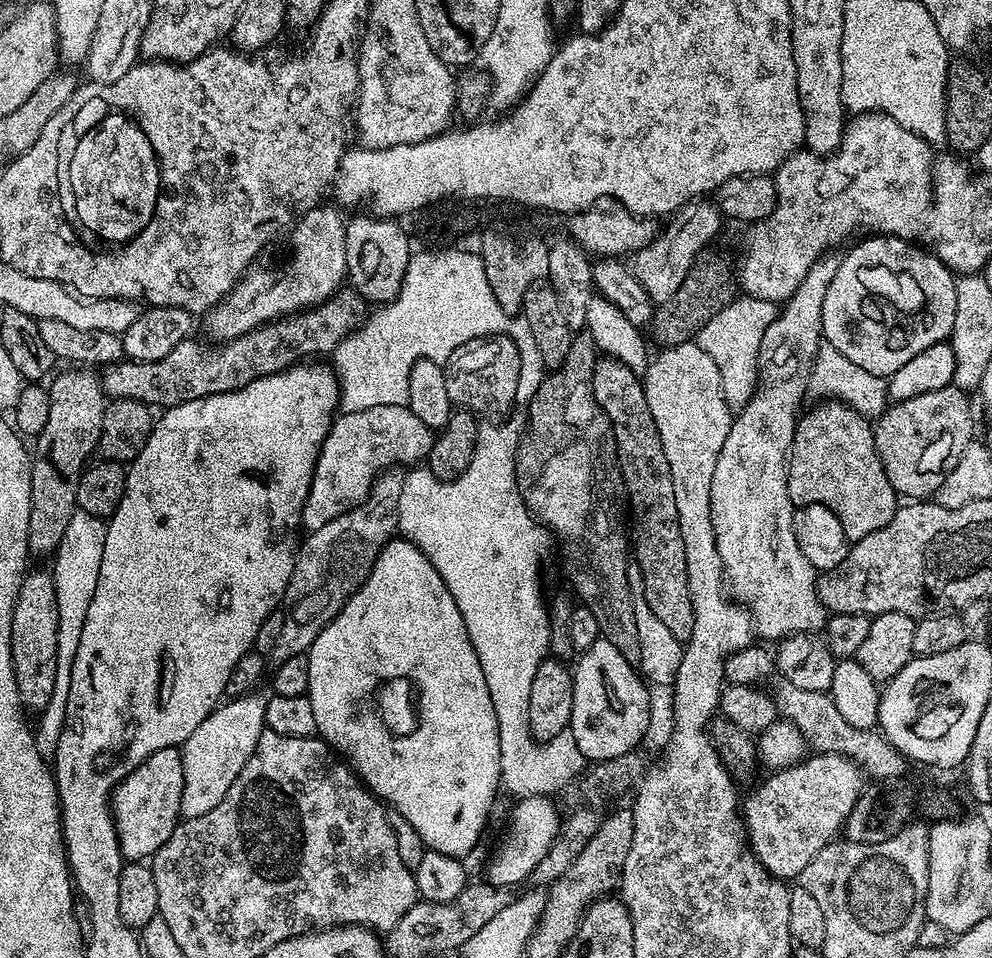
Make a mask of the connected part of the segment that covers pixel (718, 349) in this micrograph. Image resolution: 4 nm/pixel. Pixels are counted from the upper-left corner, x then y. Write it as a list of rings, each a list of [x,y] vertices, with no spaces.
[[[744,294],[732,299],[724,308],[720,308],[694,337],[694,343],[702,350],[706,350],[710,358],[714,358],[714,366],[718,366],[724,397],[728,407],[733,410],[743,408],[745,402],[756,393],[758,383],[756,363],[762,334],[776,315],[778,315],[777,305],[757,296]]]

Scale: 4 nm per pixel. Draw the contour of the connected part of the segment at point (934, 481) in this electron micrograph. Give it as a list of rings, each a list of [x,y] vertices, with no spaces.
[[[949,386],[942,390],[930,390],[909,400],[895,401],[884,409],[875,421],[878,458],[890,478],[890,486],[904,498],[928,498],[958,466],[962,450],[973,443],[972,408],[968,405],[969,393]]]

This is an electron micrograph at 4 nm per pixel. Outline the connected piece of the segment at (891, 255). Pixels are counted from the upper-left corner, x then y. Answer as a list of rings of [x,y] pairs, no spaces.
[[[872,234],[869,237],[869,240],[854,245],[848,253],[843,253],[838,266],[838,274],[834,274],[834,282],[830,282],[830,286],[826,286],[826,299],[822,301],[823,339],[830,346],[834,346],[834,350],[846,354],[846,358],[850,358],[850,362],[862,366],[862,370],[870,370],[870,374],[878,374],[887,378],[894,374],[894,370],[898,370],[898,366],[906,366],[906,362],[910,362],[910,358],[914,358],[914,354],[922,354],[922,350],[926,350],[926,346],[945,343],[951,337],[952,327],[955,322],[955,286],[957,277],[952,269],[946,267],[937,256],[932,255],[931,252],[913,241],[899,240],[896,236],[883,234]]]

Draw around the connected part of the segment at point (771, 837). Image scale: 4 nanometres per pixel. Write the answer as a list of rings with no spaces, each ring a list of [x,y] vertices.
[[[825,752],[809,755],[799,764],[773,771],[769,776],[772,777],[753,796],[743,797],[742,828],[764,869],[779,880],[792,882],[795,876],[803,877],[818,850],[841,835],[854,802],[865,791],[865,777],[860,765],[850,758]]]

